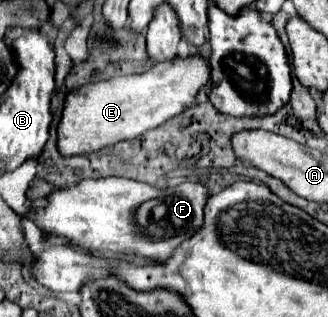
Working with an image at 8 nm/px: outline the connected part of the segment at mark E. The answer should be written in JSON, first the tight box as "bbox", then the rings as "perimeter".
{"bbox":[58,55,208,157],"perimeter":[[[188,55],[156,63],[142,75],[116,77],[112,81],[78,87],[66,97],[62,121],[58,125],[58,149],[62,155],[72,157],[98,151],[124,139],[136,139],[186,111],[194,103],[198,91],[208,83],[208,61],[202,55]]]}

